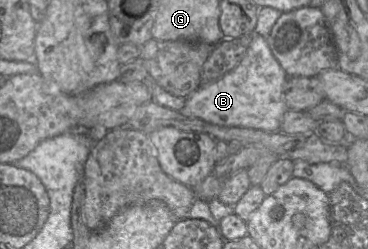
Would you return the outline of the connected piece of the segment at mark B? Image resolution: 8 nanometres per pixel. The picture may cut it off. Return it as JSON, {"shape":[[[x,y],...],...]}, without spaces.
{"shape":[[[253,33],[250,46],[241,62],[218,80],[201,84],[185,99],[185,106],[180,112],[186,117],[198,118],[219,126],[258,129],[266,132],[280,131],[283,116],[288,111],[283,92],[288,78],[288,75],[272,54],[267,38]]]}

